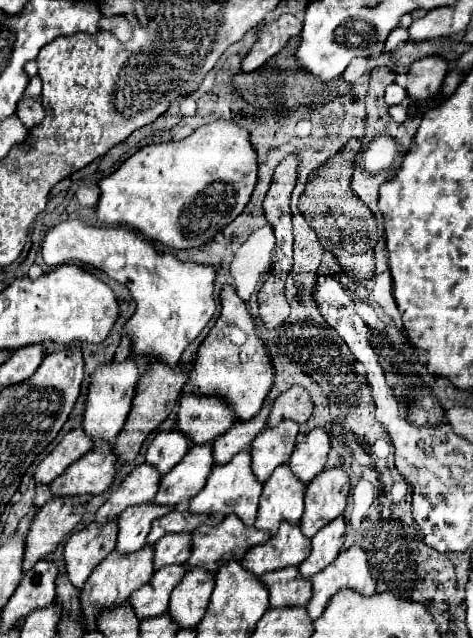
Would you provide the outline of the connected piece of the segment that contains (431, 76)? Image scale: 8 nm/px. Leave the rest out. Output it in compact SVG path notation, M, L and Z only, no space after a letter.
M423 57L407 73L407 97L413 103L431 99L443 85L449 67L441 57Z

